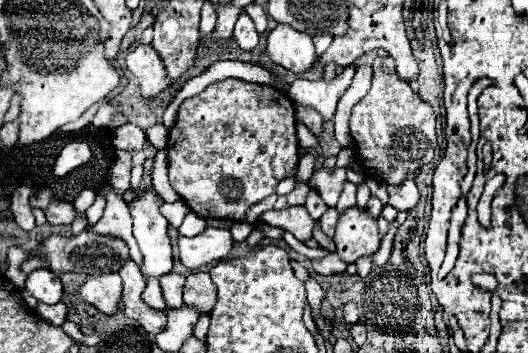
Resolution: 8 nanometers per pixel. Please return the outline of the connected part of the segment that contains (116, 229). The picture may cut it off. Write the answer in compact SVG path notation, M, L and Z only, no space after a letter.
M114 186L108 188L106 200L108 200L108 204L106 204L104 216L94 226L88 226L88 230L102 234L102 236L124 238L124 242L128 242L132 260L138 264L138 267L141 267L143 258L132 234L132 218L130 218L128 204L124 202L122 194L118 194L118 190Z

